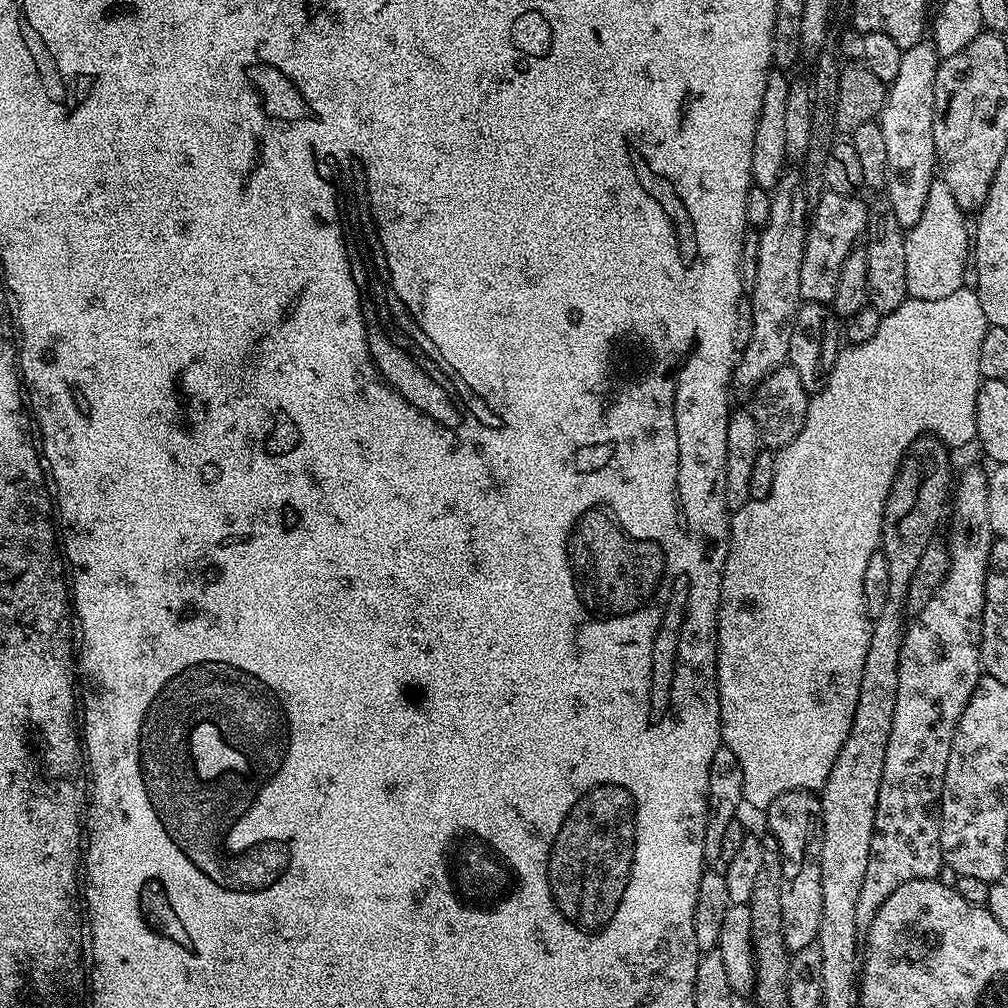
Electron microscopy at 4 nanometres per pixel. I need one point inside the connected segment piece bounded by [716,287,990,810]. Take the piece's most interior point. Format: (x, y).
(791, 636)

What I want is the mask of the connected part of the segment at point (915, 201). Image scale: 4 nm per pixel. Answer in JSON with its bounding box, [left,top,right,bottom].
[878,42,941,230]

